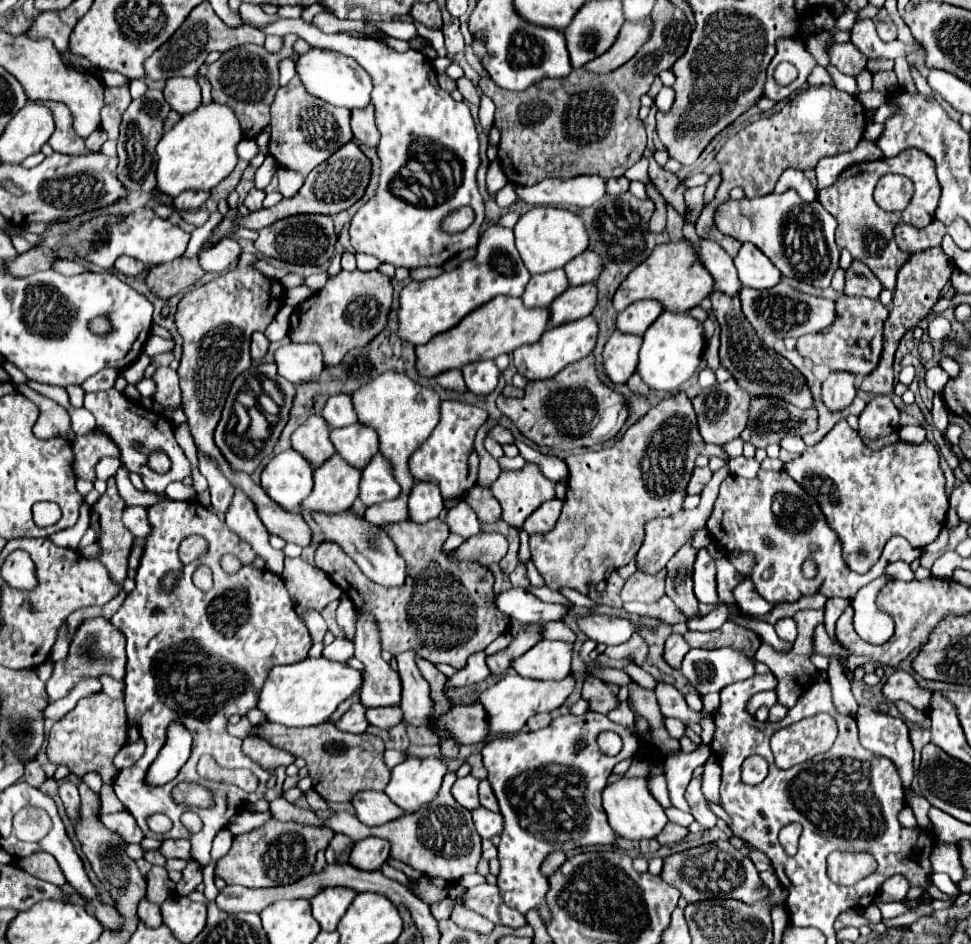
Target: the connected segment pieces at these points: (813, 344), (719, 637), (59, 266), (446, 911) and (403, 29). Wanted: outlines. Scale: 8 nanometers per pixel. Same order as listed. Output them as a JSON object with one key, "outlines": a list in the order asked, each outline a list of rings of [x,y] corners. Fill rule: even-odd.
{"outlines":[[[[840,296],[836,300],[834,324],[822,332],[806,334],[798,338],[796,352],[802,358],[810,358],[814,364],[826,364],[834,372],[852,372],[856,376],[868,376],[880,362],[882,354],[882,326],[888,318],[888,308],[878,300]]],[[[726,622],[722,628],[712,632],[687,631],[684,634],[686,642],[691,648],[716,650],[718,648],[734,648],[744,656],[754,656],[762,640],[758,634],[750,632],[748,628],[738,628],[738,624]]],[[[56,258],[54,264],[52,264],[52,270],[58,272],[58,274],[64,274],[64,276],[74,276],[74,274],[82,274],[82,272],[86,272],[88,268],[82,266],[80,262],[74,262],[74,260]]],[[[444,898],[441,902],[430,905],[430,910],[437,921],[449,919],[454,904],[456,904],[456,900],[452,900],[452,898]]],[[[372,22],[374,26],[378,26],[380,30],[384,30],[388,36],[392,38],[400,38],[400,40],[412,40],[418,36],[416,32],[416,26],[412,22],[386,22],[386,24],[376,24]]]]}

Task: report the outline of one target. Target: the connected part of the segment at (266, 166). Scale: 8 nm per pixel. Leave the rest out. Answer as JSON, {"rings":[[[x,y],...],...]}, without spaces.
{"rings":[[[266,156],[266,160],[264,160],[262,166],[256,170],[256,176],[254,176],[256,188],[258,188],[258,190],[264,190],[264,188],[270,184],[270,180],[272,180],[274,174],[276,174],[274,158],[272,158],[272,156]]]}

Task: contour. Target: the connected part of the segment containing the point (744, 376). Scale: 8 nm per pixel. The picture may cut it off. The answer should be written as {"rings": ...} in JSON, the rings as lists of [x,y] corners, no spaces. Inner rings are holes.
{"rings":[[[714,290],[710,294],[712,300],[712,314],[716,316],[720,324],[720,360],[722,366],[726,366],[732,376],[742,384],[742,388],[750,396],[776,396],[782,398],[798,408],[810,408],[812,406],[812,396],[806,386],[804,376],[780,354],[776,354],[772,348],[768,348],[752,330],[748,320],[744,318],[740,310],[740,300],[738,296],[726,296],[724,292]]]}

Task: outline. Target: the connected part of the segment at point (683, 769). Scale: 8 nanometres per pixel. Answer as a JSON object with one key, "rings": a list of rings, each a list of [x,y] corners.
{"rings":[[[700,744],[690,754],[686,754],[682,750],[672,752],[672,754],[664,754],[664,774],[668,780],[670,798],[672,798],[672,802],[676,802],[676,808],[688,810],[688,804],[684,800],[684,790],[692,778],[694,768],[702,766],[710,758],[710,754],[712,754],[710,746],[706,746],[706,744]]]}

